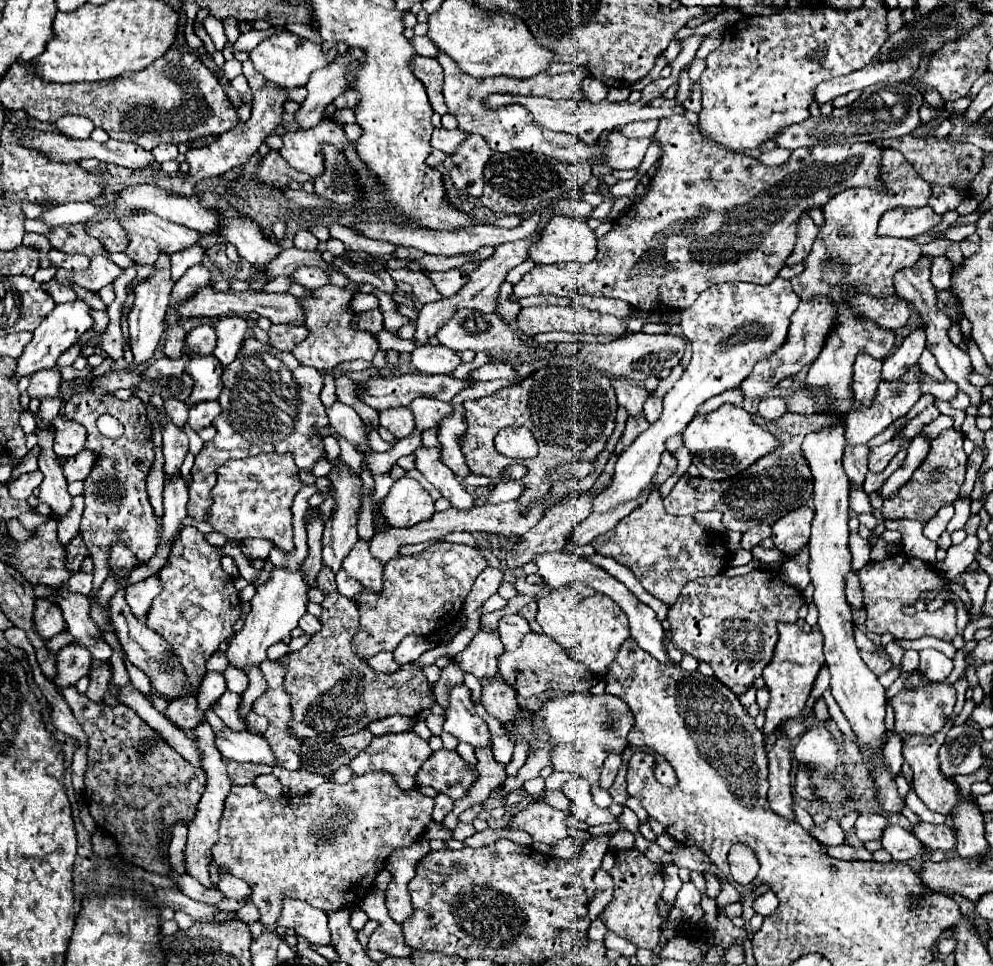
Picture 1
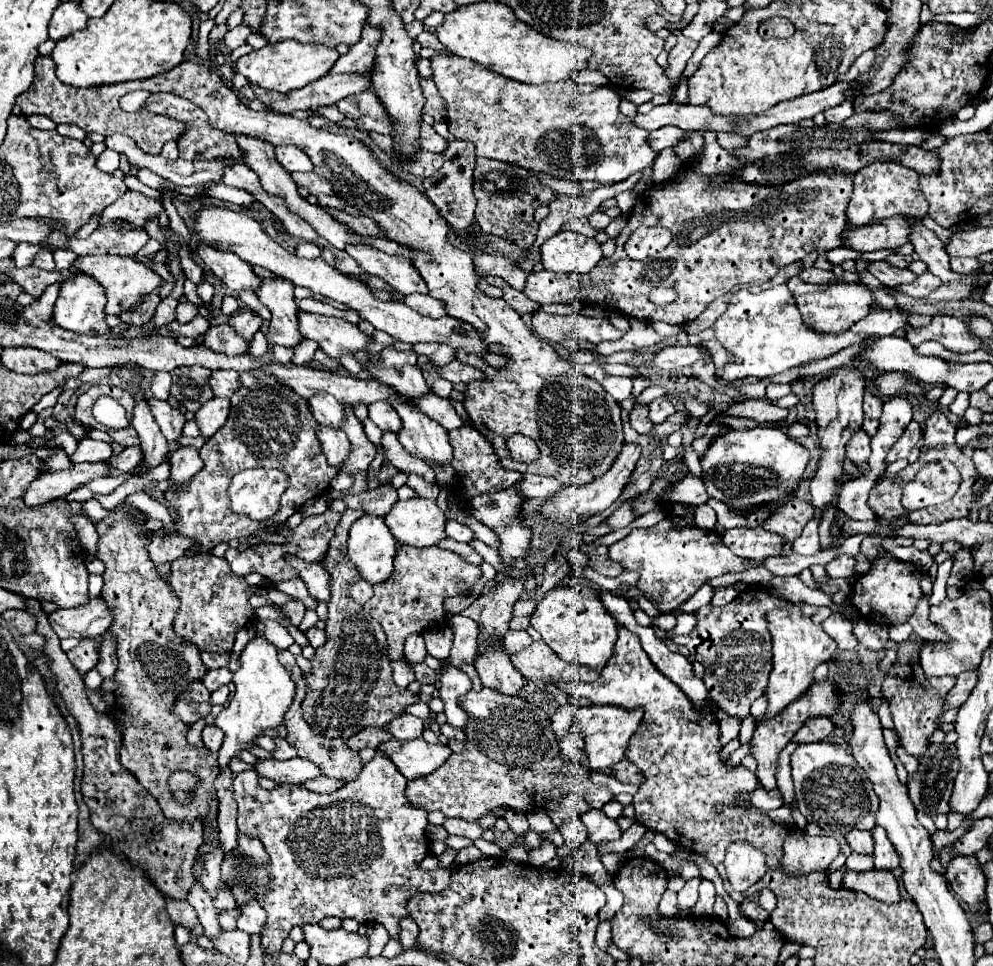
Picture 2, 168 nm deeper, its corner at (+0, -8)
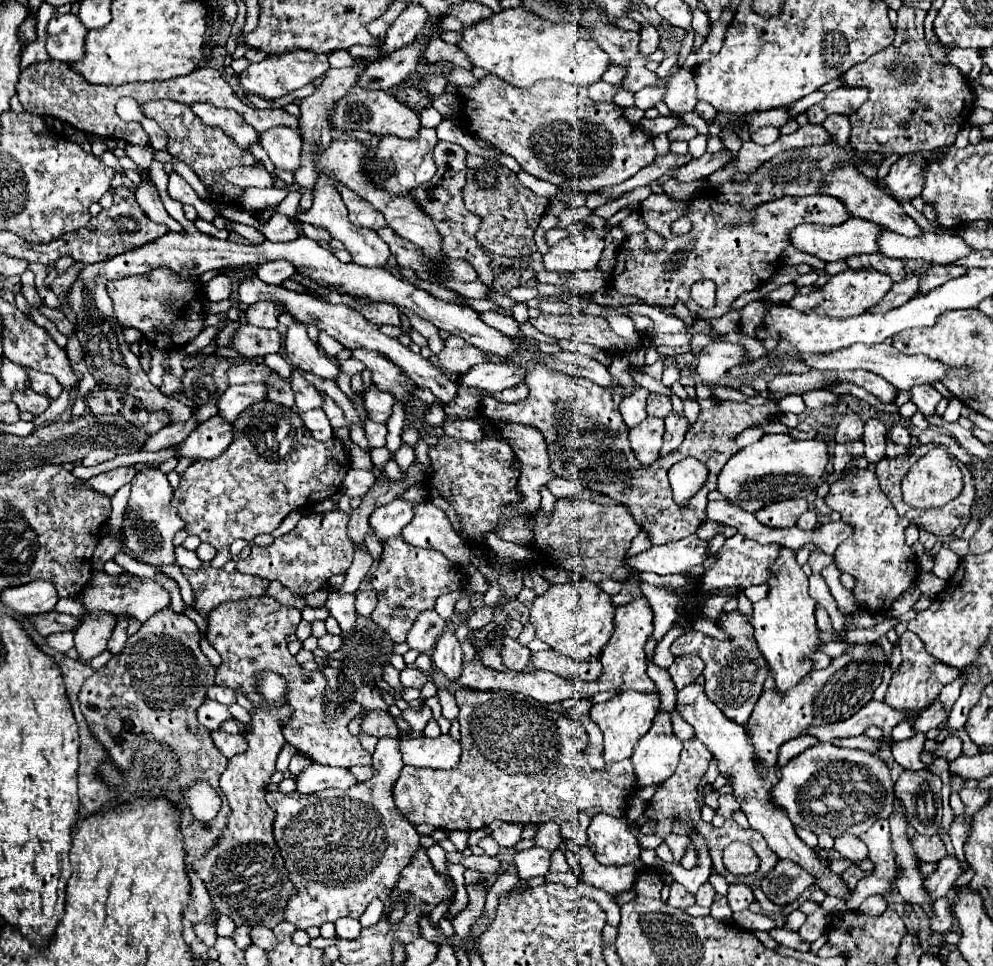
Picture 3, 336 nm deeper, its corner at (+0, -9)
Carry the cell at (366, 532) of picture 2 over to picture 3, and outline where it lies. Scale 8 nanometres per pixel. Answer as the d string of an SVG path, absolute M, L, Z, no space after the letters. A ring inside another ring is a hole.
M395 499L373 511L373 515L369 517L369 527L371 527L371 533L379 539L379 543L385 543L387 539L401 533L401 529L413 517L411 507L413 507L411 503Z

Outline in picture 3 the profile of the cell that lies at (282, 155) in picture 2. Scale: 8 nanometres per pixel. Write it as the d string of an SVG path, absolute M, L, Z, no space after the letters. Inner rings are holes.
M275 127L261 133L261 147L267 151L269 159L277 169L295 173L301 167L301 135L289 127Z

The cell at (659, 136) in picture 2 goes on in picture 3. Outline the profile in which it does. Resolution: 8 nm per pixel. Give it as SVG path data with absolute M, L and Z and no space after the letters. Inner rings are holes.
M683 125L683 127L675 127L673 131L669 131L669 133L667 133L669 141L691 141L695 135L697 135L695 127L689 127L689 125Z

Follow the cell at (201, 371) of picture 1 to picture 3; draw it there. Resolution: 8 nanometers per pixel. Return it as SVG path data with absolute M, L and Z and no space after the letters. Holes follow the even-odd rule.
M259 363L257 367L253 365L231 365L227 369L227 379L229 385L243 385L243 383L259 383L267 379L269 367L265 363Z

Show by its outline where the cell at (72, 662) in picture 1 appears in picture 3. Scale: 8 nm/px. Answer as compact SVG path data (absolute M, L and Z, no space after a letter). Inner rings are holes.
M91 615L91 619L83 619L83 623L75 629L75 649L79 651L79 661L87 663L103 653L113 627L115 619L107 619L107 615Z

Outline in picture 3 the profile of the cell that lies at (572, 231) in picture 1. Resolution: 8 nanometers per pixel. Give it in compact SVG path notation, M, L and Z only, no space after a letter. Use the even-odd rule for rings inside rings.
M573 233L561 239L557 245L549 247L543 255L547 271L555 273L573 273L595 269L605 243L593 233Z

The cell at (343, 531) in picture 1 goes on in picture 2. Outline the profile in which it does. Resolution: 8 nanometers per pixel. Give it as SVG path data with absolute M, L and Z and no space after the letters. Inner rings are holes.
M317 426L317 438L319 438L319 444L323 448L327 462L341 470L341 466L349 454L349 448L351 448L345 432L343 430L331 430L327 426Z

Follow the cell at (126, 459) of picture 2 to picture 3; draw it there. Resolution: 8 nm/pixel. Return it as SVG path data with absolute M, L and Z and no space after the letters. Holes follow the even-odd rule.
M195 419L177 423L177 425L167 425L161 431L153 433L151 439L145 441L143 451L159 451L159 449L167 449L167 447L173 447L173 445L179 445L191 433L191 429L195 429L195 427L197 427Z

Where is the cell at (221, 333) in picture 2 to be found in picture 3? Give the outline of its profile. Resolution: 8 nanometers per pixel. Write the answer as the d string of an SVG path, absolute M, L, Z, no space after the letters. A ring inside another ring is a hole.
M239 321L237 325L237 331L233 333L233 337L229 339L229 347L235 349L241 357L265 357L267 353L277 353L279 347L281 347L281 335L277 329L261 329L261 327L255 327L247 321Z

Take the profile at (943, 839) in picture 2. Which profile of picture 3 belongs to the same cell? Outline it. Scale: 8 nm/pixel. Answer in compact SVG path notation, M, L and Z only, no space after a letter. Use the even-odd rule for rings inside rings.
M915 835L915 853L923 863L927 861L939 861L945 855L945 845L939 839L939 835Z

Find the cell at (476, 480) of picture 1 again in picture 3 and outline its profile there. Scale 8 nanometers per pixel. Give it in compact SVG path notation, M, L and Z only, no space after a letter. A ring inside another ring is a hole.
M553 477L549 483L547 483L547 489L557 497L557 499L567 499L567 497L577 497L583 487L579 481L569 481L569 479L563 479L563 477Z

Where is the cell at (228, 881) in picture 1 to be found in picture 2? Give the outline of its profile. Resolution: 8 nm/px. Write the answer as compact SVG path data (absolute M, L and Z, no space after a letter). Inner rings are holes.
M247 902L241 906L241 916L237 920L237 928L247 934L261 934L265 928L265 910L259 902Z

